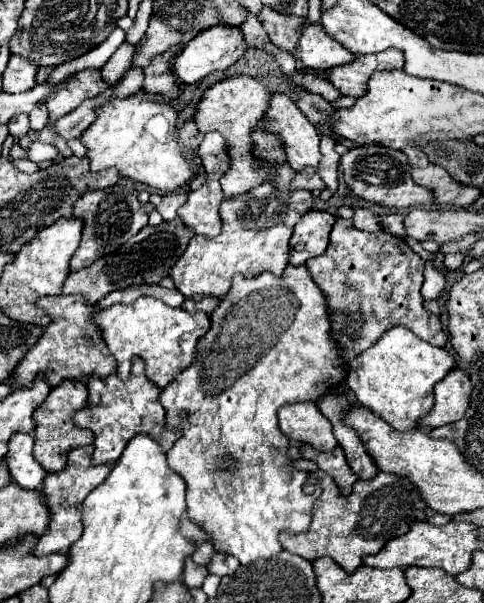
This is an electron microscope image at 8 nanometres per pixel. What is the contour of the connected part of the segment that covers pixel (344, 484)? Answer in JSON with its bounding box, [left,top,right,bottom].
[300,445,358,493]

